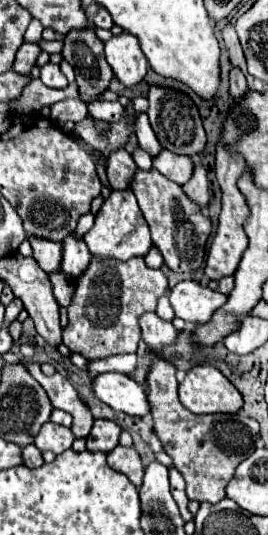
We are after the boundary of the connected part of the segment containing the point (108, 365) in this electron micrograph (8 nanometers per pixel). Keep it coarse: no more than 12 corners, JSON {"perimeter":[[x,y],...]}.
{"perimeter":[[113,355],[87,363],[91,375],[131,373],[137,355]]}

